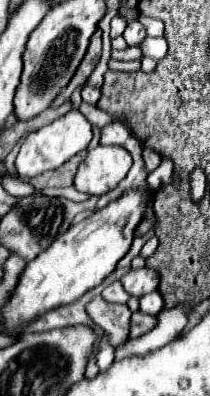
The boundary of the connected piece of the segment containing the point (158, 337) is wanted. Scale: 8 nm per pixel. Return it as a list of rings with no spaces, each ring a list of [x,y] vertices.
[[[175,306],[175,310],[163,310],[157,318],[157,326],[155,330],[151,330],[149,334],[143,334],[141,338],[133,340],[129,338],[121,348],[117,348],[115,352],[115,360],[131,356],[131,354],[143,354],[143,352],[151,352],[151,350],[159,350],[161,346],[169,344],[171,340],[175,340],[187,324],[189,318],[189,308],[187,306]]]

